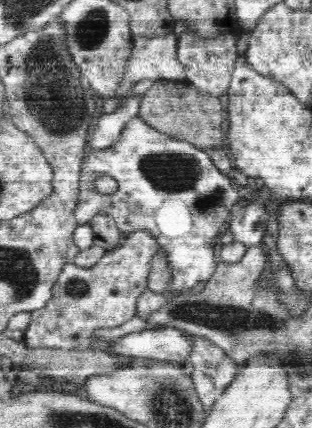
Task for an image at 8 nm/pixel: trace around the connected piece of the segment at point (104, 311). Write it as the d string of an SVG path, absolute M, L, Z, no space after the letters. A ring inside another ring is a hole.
M135 232L127 235L125 244L118 245L108 251L103 258L92 267L81 268L76 264L67 263L63 267L55 286L51 300L43 308L30 311L31 320L25 330L25 340L29 347L57 347L65 349L89 349L96 337L93 330L119 326L136 316L137 297L147 286L147 262L153 253L157 253L156 244L148 234Z

